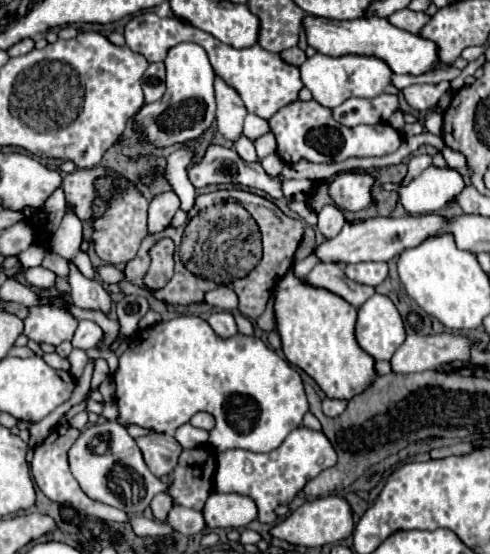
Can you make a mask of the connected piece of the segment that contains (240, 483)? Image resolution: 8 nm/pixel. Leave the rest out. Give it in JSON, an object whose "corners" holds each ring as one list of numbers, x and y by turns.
{"corners":[[300,426,292,430,278,450,266,454,254,454,248,450,224,450,216,454,214,492,236,492,254,500,258,508,258,520,264,524,276,522,276,506,290,504,294,496,306,486,308,480,316,478,322,470,336,464,336,450,330,440,316,430]]}

